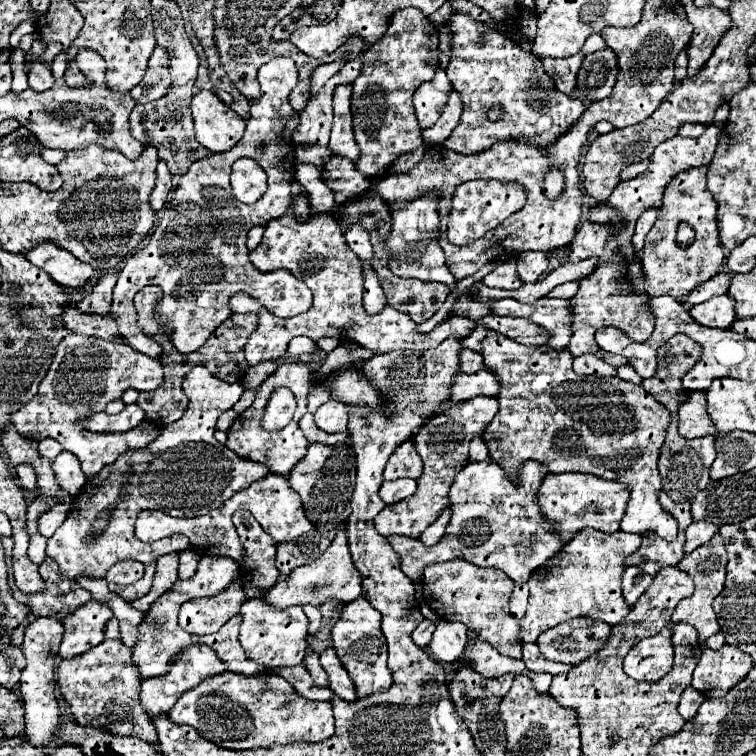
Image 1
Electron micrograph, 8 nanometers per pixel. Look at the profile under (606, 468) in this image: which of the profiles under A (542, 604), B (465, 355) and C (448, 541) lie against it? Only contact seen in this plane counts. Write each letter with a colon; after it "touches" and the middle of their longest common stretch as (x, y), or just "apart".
A: touches (630, 532)
B: touches (482, 360)
C: touches (519, 468)

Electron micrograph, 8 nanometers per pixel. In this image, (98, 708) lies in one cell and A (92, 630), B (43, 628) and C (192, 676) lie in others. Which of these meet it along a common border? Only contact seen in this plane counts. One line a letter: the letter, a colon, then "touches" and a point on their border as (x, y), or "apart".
A: touches (82, 654)
B: touches (55, 676)
C: touches (141, 702)

